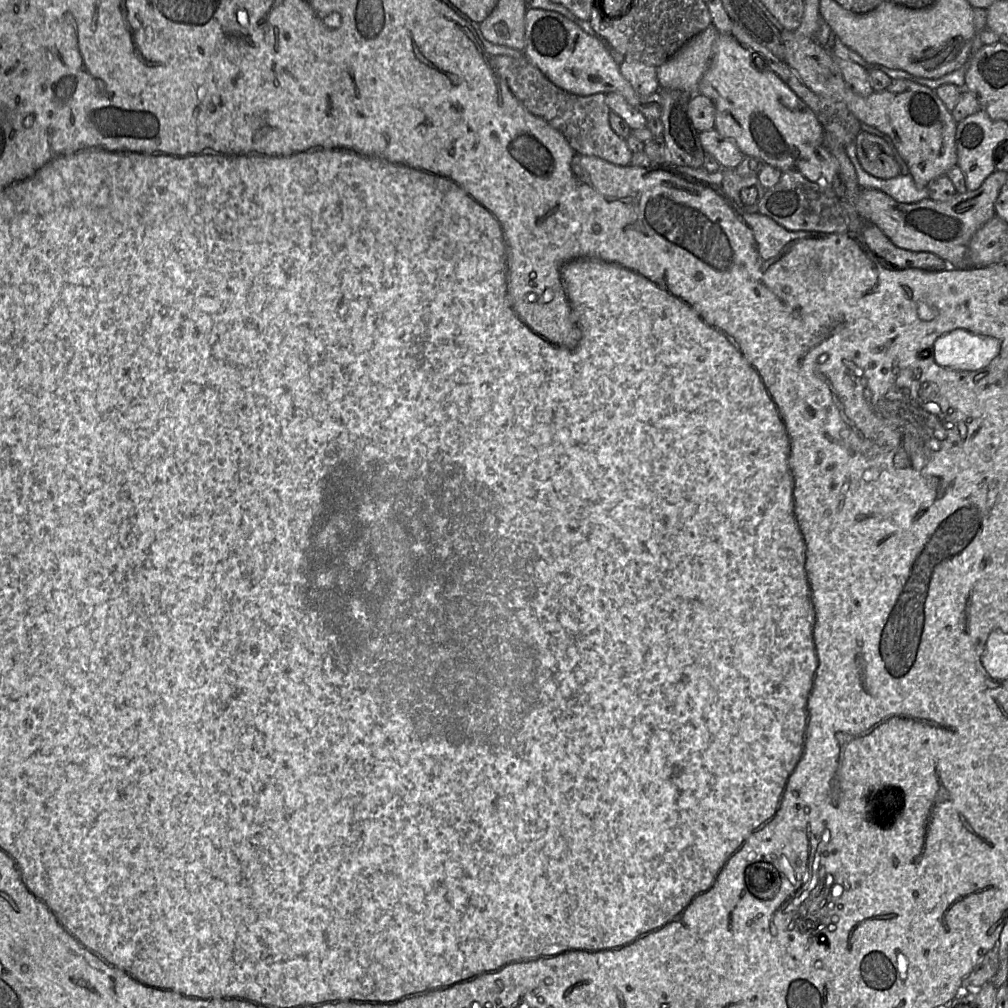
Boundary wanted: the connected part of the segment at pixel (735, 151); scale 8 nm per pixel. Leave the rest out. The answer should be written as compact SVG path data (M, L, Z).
M715 129L700 132L699 139L704 152L712 155L721 169L735 169L745 157L731 139L724 138Z

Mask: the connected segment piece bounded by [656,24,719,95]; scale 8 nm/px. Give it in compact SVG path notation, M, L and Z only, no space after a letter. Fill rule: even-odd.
M713 24L688 40L656 68L660 89L685 90L696 95L698 82L707 70L712 46L719 32Z

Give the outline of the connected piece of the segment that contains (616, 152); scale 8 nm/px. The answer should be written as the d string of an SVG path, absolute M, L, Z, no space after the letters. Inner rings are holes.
M522 55L519 58L492 56L492 63L506 81L515 98L534 116L542 118L558 130L577 153L595 156L617 166L629 166L632 152L624 139L617 136L609 123L610 109L601 93L578 96L550 82L542 72Z

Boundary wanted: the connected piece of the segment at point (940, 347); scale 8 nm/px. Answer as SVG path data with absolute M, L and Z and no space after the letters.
M955 329L940 336L936 340L933 350L935 351L935 361L947 366L949 371L977 371L988 366L997 357L1000 347L1000 341L996 338Z

